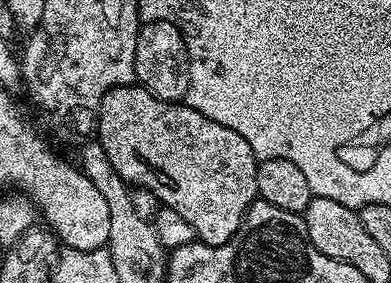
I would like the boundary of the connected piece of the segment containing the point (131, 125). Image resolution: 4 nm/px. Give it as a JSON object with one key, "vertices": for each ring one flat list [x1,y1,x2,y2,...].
{"vertices":[[139,83,117,85,108,88,102,94,102,101,99,103,98,110,97,140,99,146,105,151,109,163,113,163,113,167,119,173,121,179,127,182,128,186,147,189,156,197,160,206,177,211,177,215,181,215,181,219,185,219,185,223,189,223,189,227,193,227,196,238,202,244,220,245,228,241,243,221,247,208,254,205,257,200,257,171,259,170,257,158,255,152,249,147,249,143,245,139,241,139,241,135,237,135,237,131,233,131,229,127,201,115,201,111,197,111,193,106,186,103,162,101,154,97,149,90,144,89]]}

